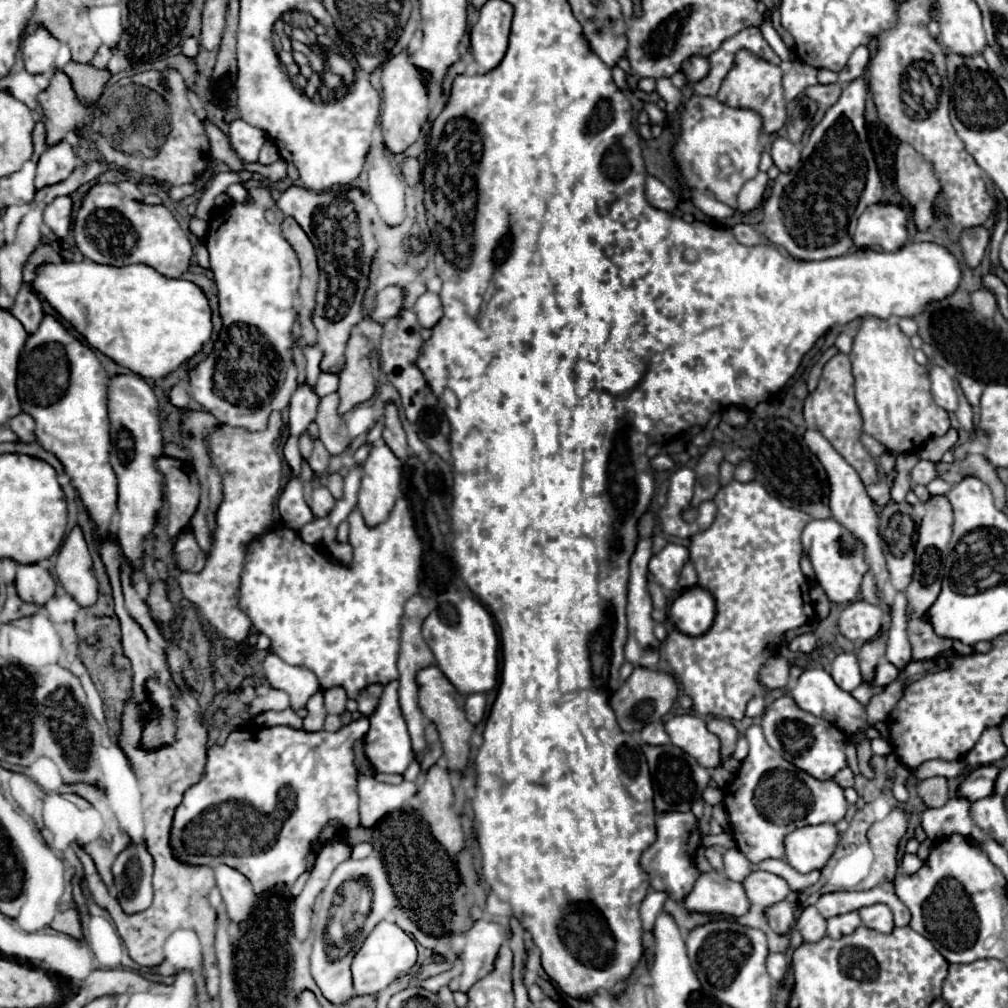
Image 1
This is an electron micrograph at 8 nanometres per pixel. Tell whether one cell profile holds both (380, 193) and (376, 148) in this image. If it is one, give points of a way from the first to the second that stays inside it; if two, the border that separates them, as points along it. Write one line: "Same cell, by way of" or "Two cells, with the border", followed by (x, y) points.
Same cell, by way of (382, 171)

